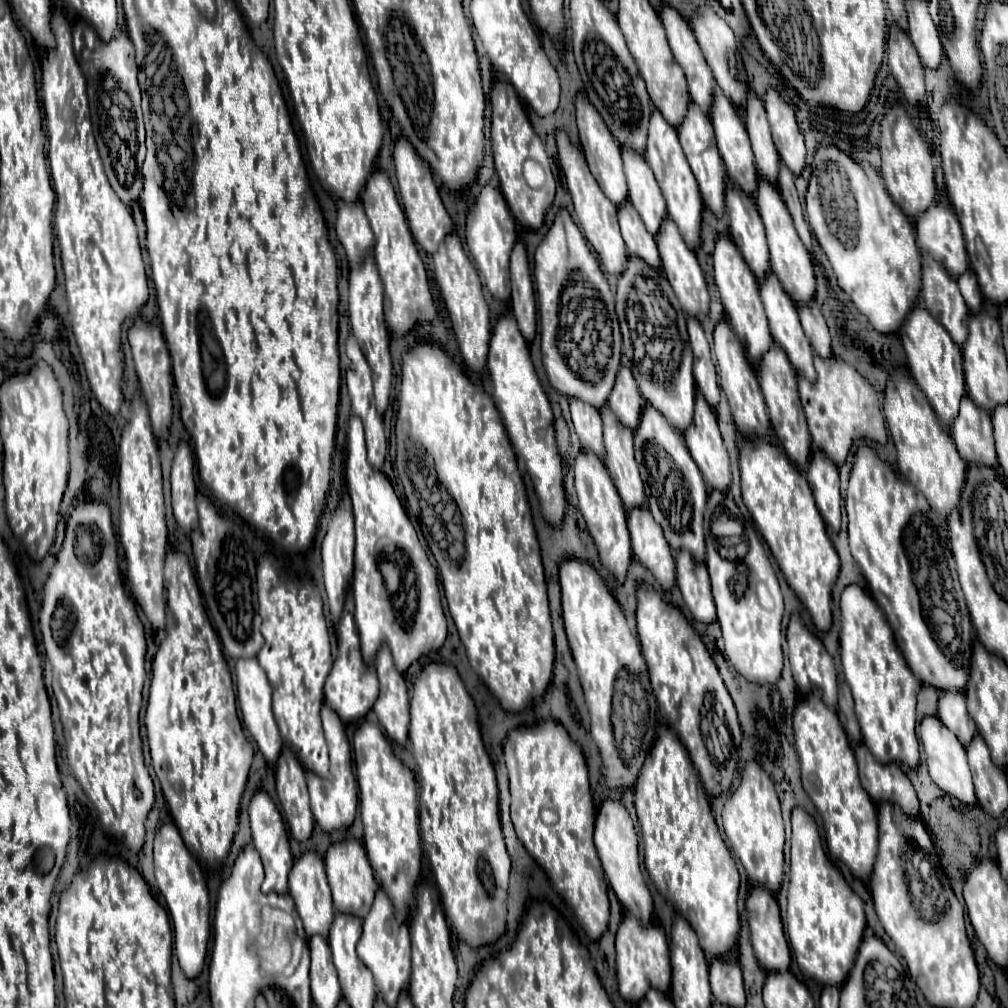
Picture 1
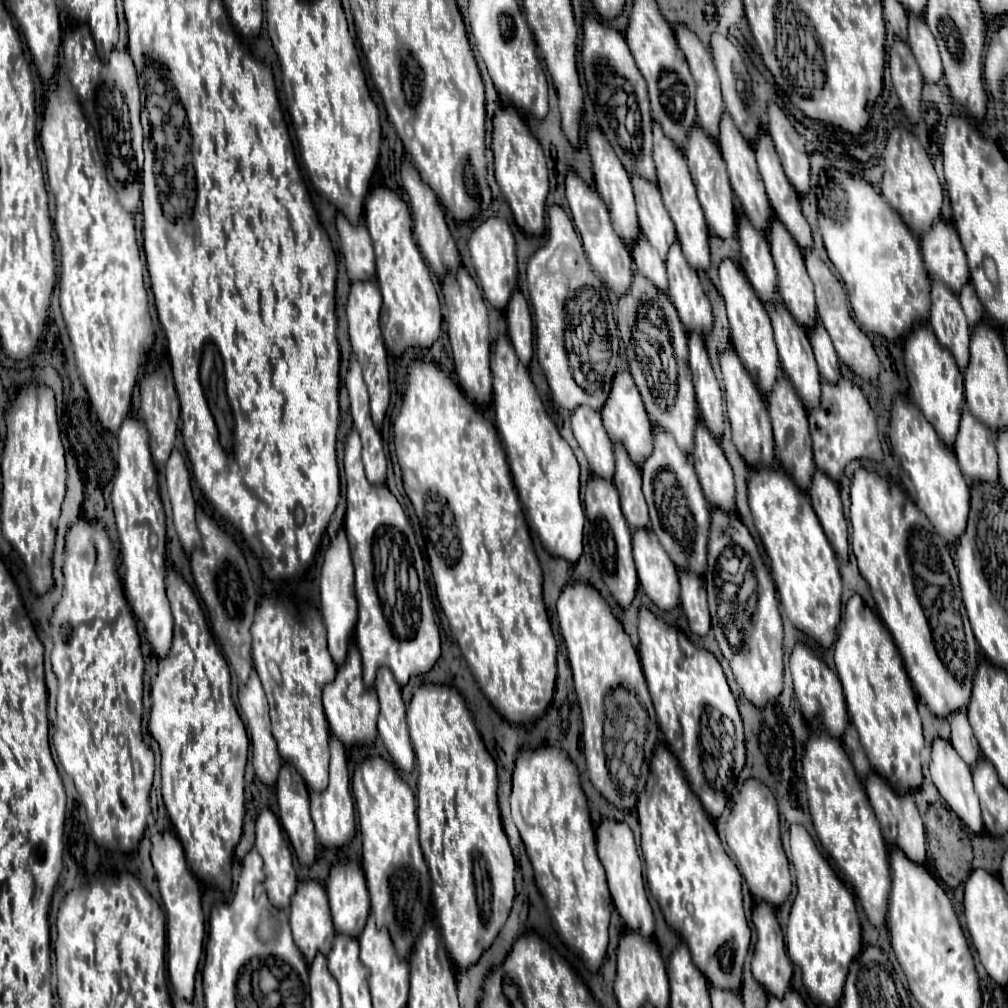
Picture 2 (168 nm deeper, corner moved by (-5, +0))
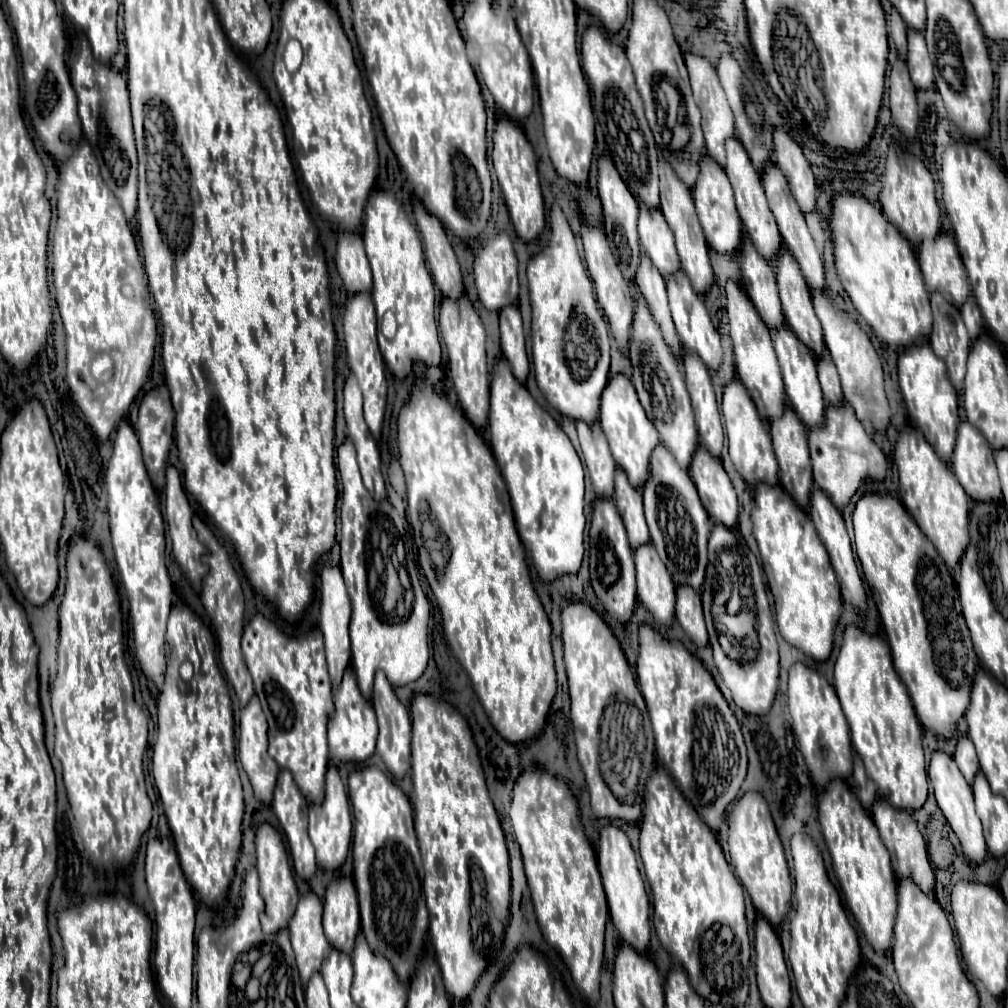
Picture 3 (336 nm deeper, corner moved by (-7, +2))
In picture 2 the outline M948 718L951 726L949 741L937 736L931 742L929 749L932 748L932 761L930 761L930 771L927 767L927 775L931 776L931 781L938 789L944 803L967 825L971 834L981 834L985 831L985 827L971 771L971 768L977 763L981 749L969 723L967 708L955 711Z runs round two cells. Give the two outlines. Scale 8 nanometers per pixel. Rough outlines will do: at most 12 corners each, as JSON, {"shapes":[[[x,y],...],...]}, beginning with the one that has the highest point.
{"shapes":[[[967,708],[948,718],[950,743],[973,768],[981,749],[969,723]],[[946,739],[931,742],[930,771],[971,834],[985,831],[973,773]]]}

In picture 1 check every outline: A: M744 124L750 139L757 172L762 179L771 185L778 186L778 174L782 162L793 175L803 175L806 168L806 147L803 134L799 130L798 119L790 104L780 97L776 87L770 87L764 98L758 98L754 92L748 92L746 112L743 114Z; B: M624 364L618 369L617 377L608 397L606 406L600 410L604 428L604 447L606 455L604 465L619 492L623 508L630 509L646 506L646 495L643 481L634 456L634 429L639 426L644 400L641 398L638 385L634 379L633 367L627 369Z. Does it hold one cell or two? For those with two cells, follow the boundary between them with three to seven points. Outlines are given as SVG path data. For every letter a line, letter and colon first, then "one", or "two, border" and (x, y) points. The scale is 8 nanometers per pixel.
A: two, border (762, 98), (761, 101), (768, 120), (772, 143), (781, 161)
B: two, border (607, 405), (612, 414), (633, 432)

